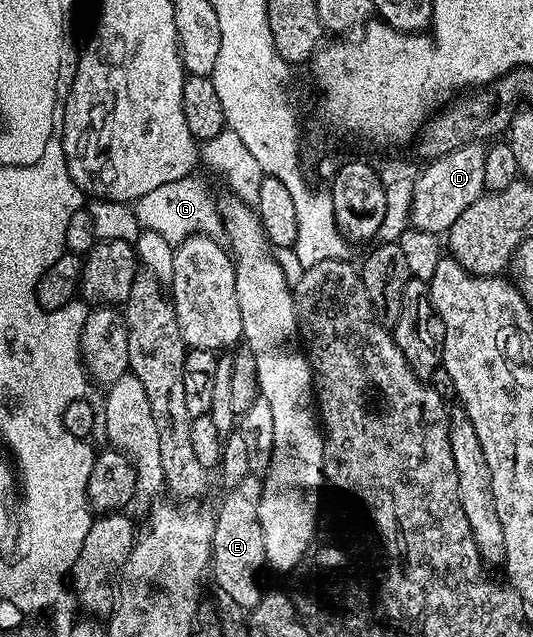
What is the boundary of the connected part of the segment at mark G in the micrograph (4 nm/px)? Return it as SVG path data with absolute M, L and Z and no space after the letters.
M189 176L171 181L170 184L160 185L153 192L148 192L146 196L137 199L134 211L141 227L160 234L173 246L180 245L194 234L217 237L223 231L221 211L212 203L207 188L195 178Z

